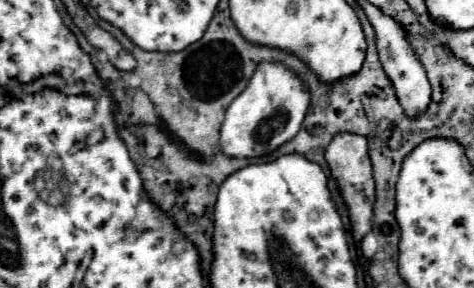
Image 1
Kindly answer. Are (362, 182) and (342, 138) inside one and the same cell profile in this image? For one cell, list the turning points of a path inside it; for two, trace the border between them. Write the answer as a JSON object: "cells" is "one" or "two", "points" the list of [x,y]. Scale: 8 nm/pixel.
{"cells":"one","points":[[353,160]]}

